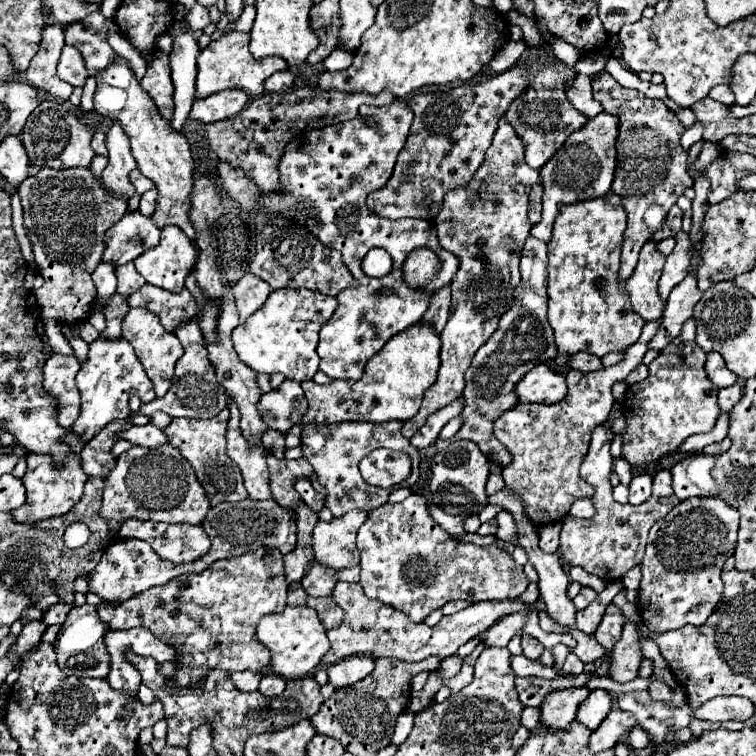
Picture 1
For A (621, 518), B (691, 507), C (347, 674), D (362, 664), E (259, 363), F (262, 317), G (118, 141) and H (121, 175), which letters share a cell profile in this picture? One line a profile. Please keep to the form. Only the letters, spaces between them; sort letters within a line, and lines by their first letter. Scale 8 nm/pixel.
A
B
C D
E F
G H

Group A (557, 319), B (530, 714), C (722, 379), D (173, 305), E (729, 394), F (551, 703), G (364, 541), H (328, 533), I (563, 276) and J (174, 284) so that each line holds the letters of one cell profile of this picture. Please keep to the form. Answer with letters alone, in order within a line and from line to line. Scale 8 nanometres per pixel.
A I
B
C
D
E
F
G
H
J

